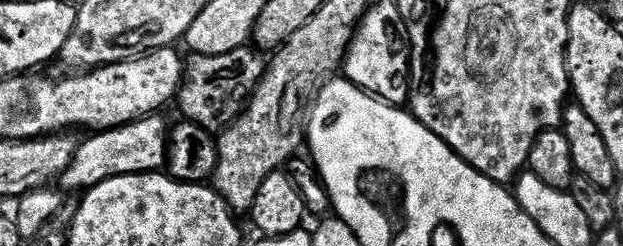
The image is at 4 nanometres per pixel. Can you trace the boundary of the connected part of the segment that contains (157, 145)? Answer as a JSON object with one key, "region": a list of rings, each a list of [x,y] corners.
{"region":[[[160,115],[144,117],[140,121],[132,121],[128,125],[119,125],[116,129],[105,129],[89,136],[92,138],[77,148],[70,167],[61,175],[59,188],[87,191],[106,179],[163,170],[168,160],[170,125],[162,118]]]}

